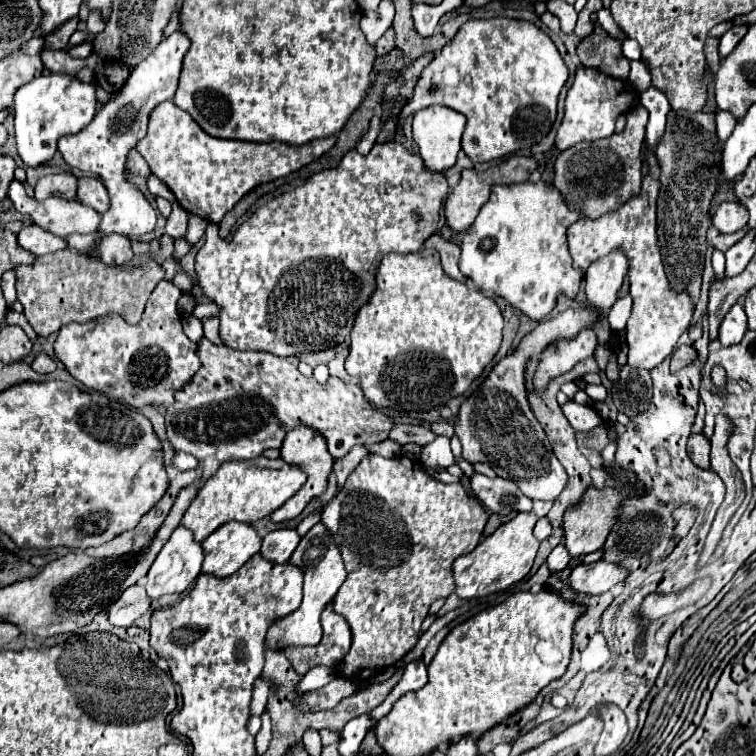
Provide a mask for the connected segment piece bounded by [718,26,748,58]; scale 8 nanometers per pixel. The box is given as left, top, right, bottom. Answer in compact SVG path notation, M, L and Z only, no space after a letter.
M732 26L722 38L720 38L720 44L718 44L718 54L720 58L726 58L734 48L736 44L742 40L742 36L746 34L748 26Z

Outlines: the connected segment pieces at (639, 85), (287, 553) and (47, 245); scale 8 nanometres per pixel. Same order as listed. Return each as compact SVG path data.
M630 62L632 70L630 70L630 76L628 76L628 82L638 90L638 92L644 92L646 88L652 86L652 76L650 72L646 72L646 66L642 62Z
M280 528L270 532L264 540L262 540L262 556L266 560L274 560L278 564L288 562L288 558L292 556L292 552L296 550L300 542L300 536L294 528Z
M32 224L20 230L18 234L18 244L30 252L34 252L36 256L44 256L44 254L52 254L58 250L68 248L68 242L60 236L54 236L46 230L42 230L40 226Z

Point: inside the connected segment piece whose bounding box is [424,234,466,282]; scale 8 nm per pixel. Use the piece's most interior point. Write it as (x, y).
(449, 252)

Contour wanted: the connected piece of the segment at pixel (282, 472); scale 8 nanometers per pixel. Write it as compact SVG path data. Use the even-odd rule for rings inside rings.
M258 456L244 462L222 462L218 472L210 476L198 490L196 498L182 518L182 524L194 532L196 542L202 542L226 522L236 520L252 524L270 516L288 498L292 498L304 486L304 482L306 472L294 464L286 464L282 458L270 460L266 456Z

